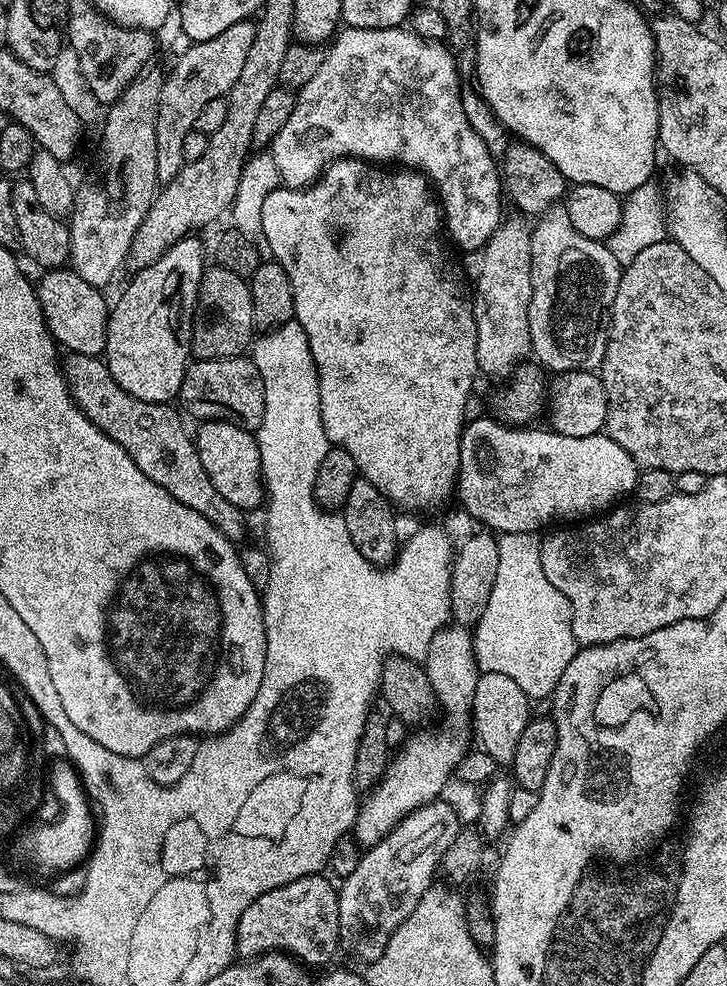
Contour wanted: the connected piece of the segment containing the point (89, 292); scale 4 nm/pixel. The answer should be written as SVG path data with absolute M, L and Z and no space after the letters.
M67 267L50 268L35 285L36 297L40 299L40 309L53 340L61 349L78 356L99 357L106 346L109 301L104 301L104 292L99 287L88 284L78 273Z

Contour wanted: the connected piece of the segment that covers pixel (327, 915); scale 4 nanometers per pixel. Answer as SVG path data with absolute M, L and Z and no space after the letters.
M324 874L298 878L278 886L250 902L236 927L236 950L241 957L253 958L267 952L288 953L301 964L324 964L340 948L340 927L338 926L338 888L324 877Z

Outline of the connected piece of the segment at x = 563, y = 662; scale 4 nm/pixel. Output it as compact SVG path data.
M540 548L524 552L520 560L512 560L512 556L500 556L500 566L504 572L498 572L496 575L496 585L490 594L490 602L480 615L480 621L474 625L476 665L479 666L481 673L500 671L507 677L514 678L518 686L528 695L529 700L537 702L543 696L544 699L551 697L556 691L562 674L566 674L566 666L570 666L578 651L572 629L572 607L557 588L548 584L540 561Z

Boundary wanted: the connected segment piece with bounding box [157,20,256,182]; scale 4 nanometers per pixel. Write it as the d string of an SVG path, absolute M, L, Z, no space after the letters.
M243 20L230 26L230 30L222 30L222 34L214 38L189 43L189 48L177 58L176 65L166 72L157 114L157 178L160 182L172 180L186 163L182 154L186 134L194 131L198 114L202 114L209 102L214 102L214 98L219 96L227 97L249 56L255 32L256 24L252 20Z

